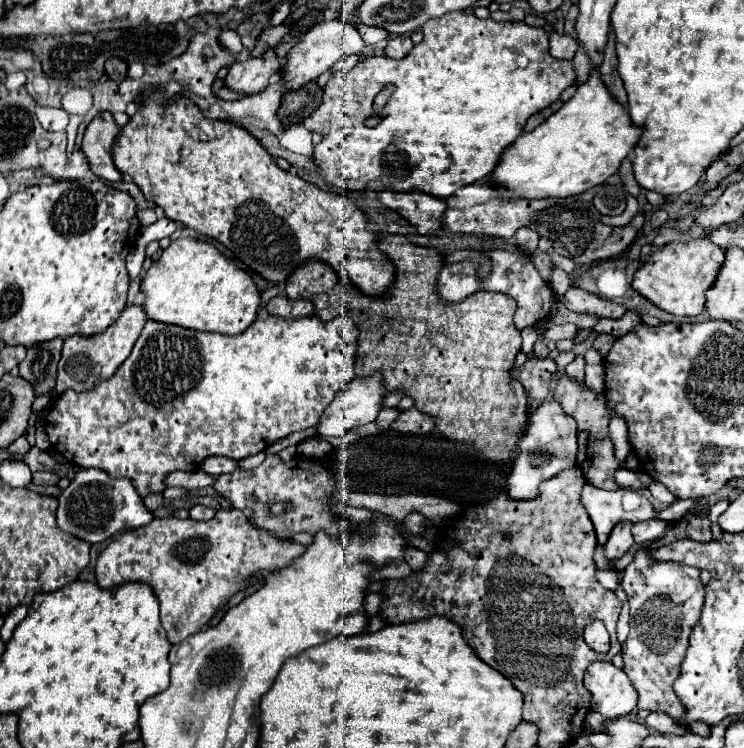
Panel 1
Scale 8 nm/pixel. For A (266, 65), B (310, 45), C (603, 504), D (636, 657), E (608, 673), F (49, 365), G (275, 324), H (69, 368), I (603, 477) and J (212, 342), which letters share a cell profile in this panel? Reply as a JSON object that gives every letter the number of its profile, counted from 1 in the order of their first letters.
{"A":1,"B":2,"C":3,"D":4,"E":5,"F":6,"G":7,"H":8,"I":9,"J":7}

